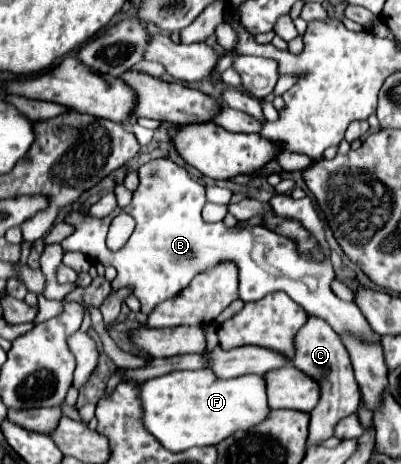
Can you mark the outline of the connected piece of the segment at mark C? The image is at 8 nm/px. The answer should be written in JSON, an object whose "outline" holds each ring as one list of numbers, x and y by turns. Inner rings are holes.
{"outline":[[310,316,306,326,300,328,300,334,296,336,294,366,320,386,320,400,310,412,310,436,308,436,308,446,316,446,318,442,332,436,334,426,342,418,356,412,356,408,360,406,360,388,354,378,352,364,340,336,326,322,320,322,318,318]]}

